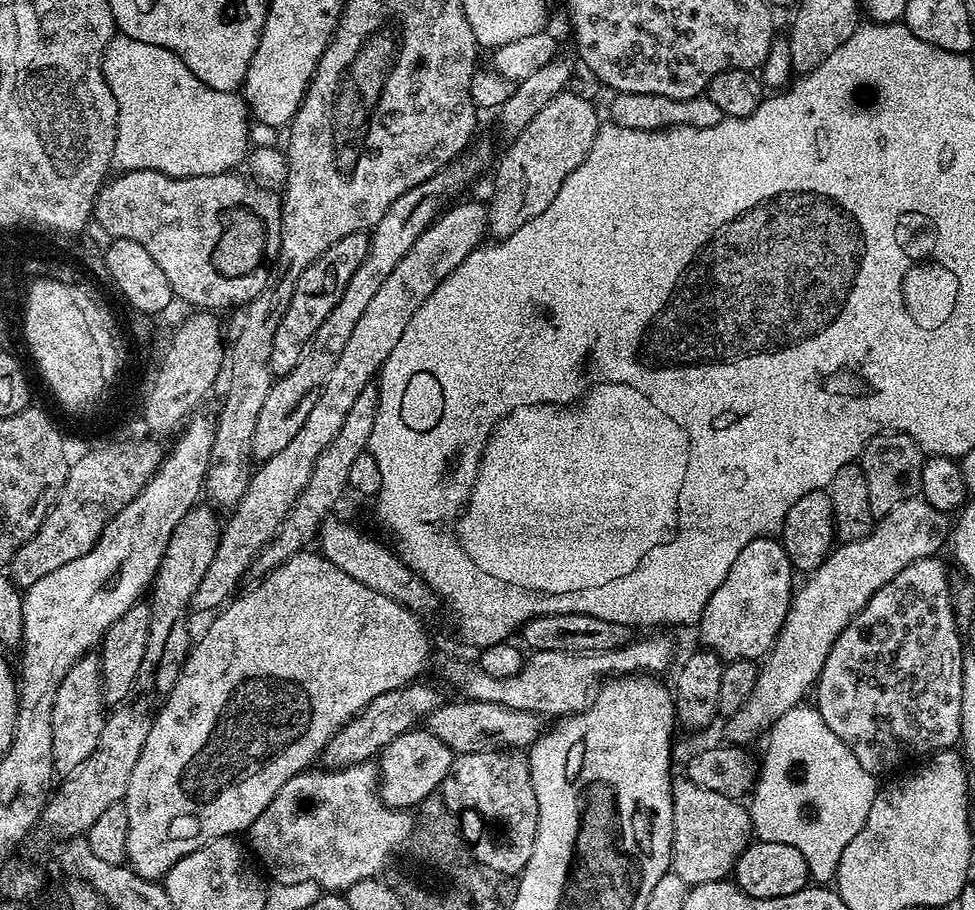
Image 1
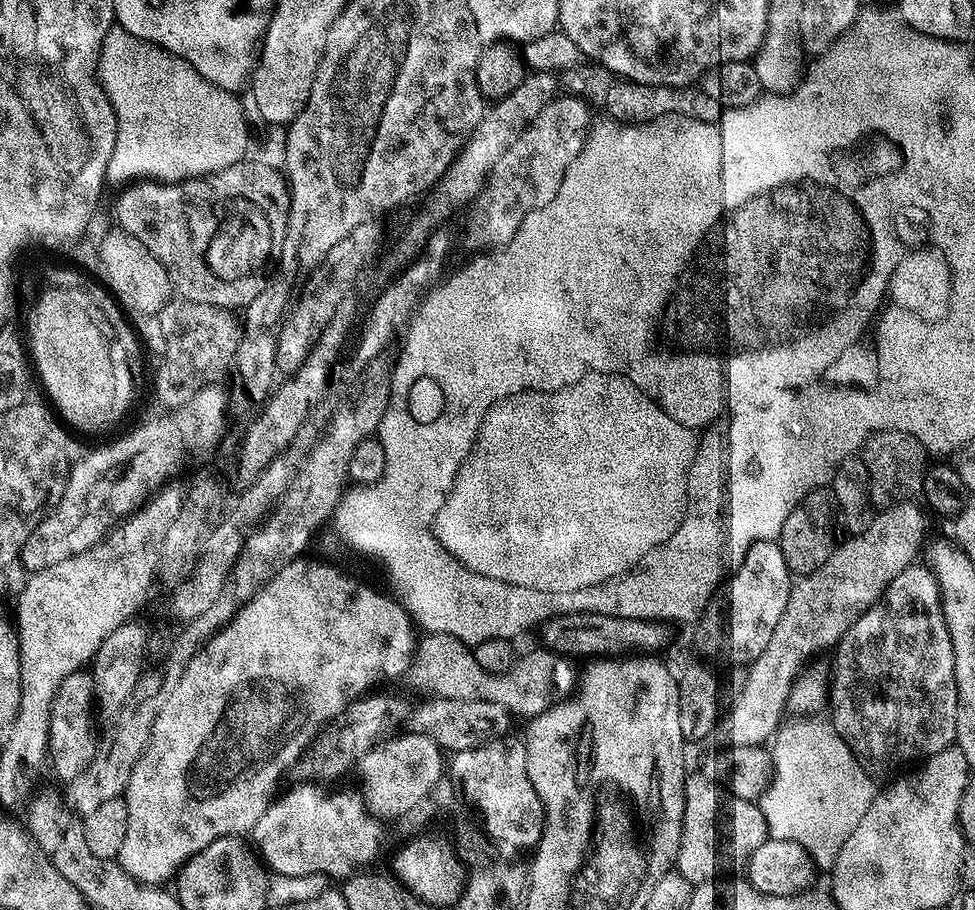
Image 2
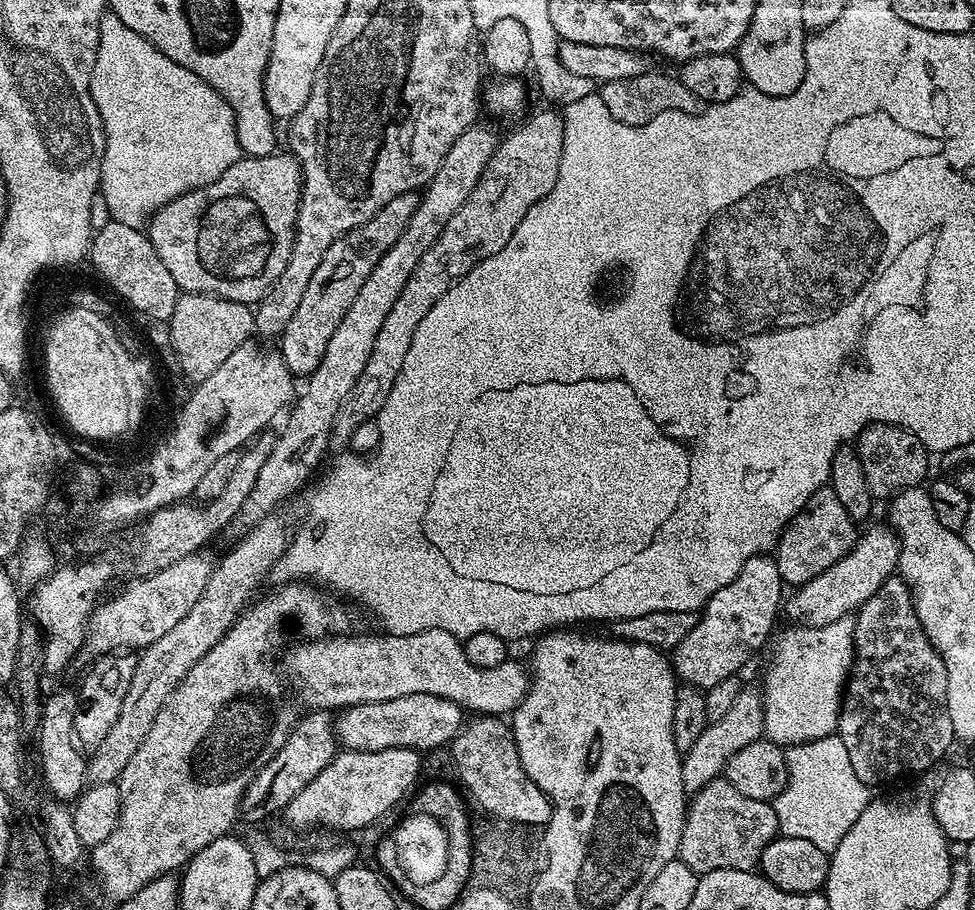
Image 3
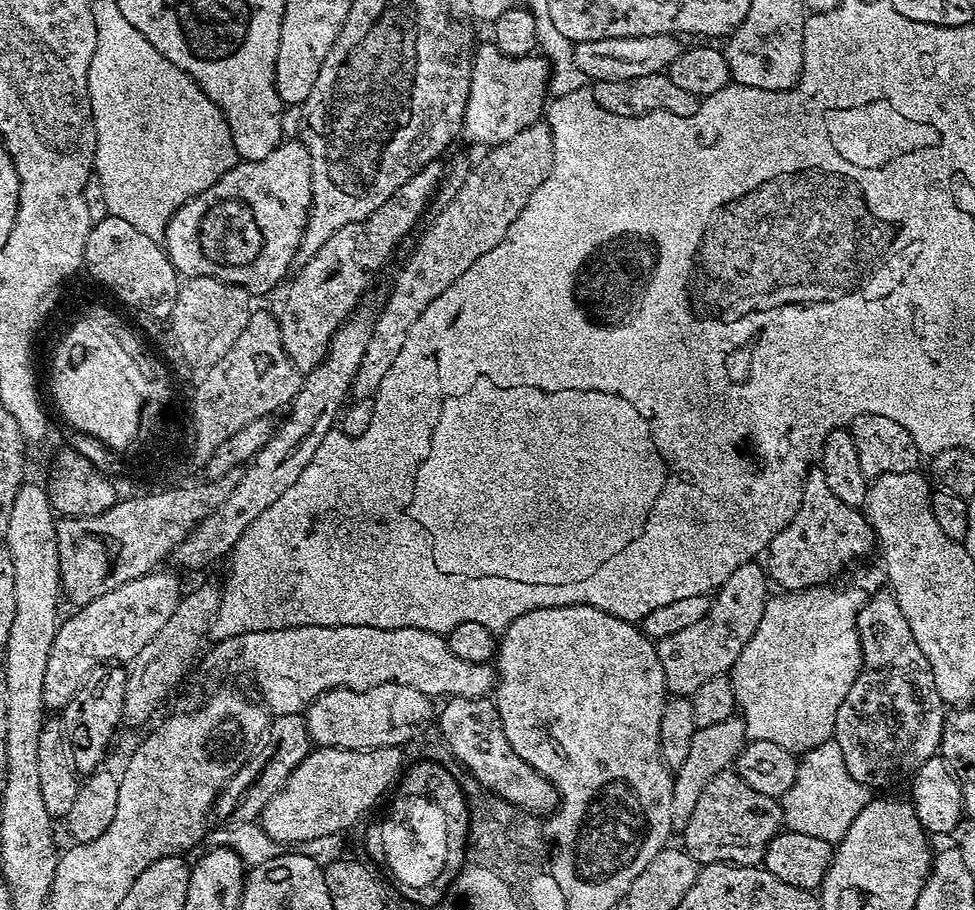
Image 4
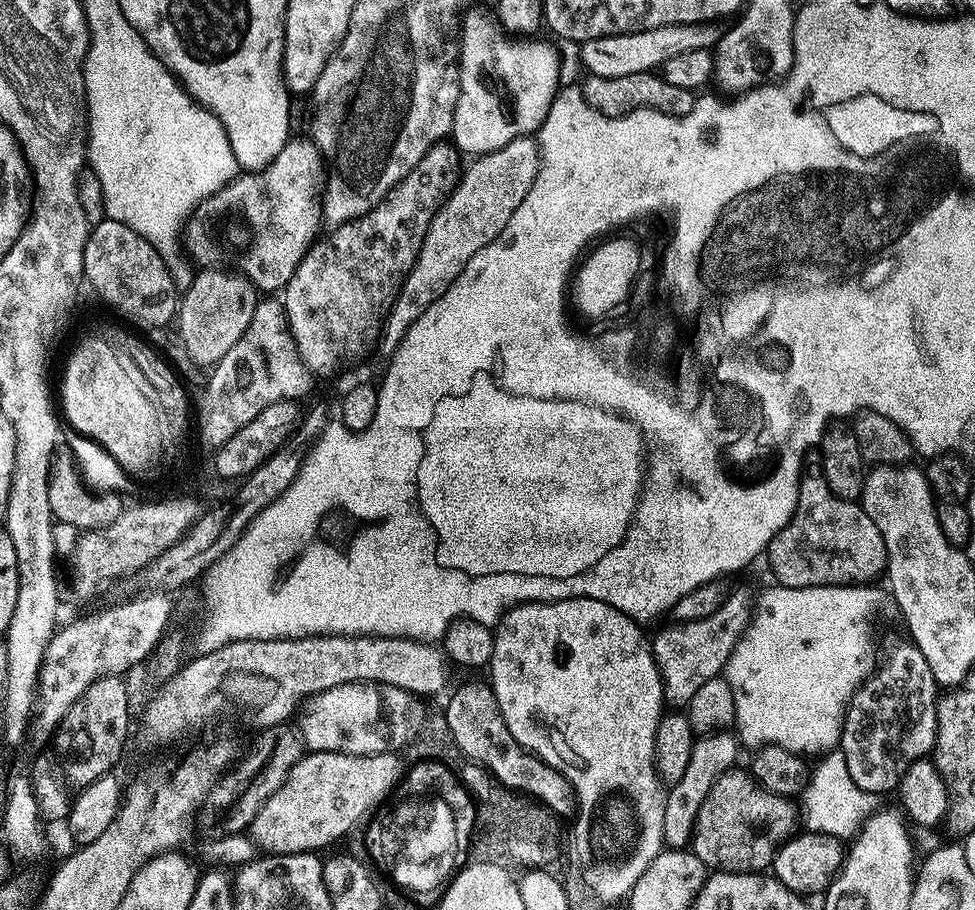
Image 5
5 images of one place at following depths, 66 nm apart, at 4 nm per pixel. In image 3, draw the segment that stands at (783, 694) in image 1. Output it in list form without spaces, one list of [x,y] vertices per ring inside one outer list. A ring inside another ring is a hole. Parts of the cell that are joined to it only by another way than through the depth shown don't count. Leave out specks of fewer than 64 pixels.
[[[891,527],[872,528],[868,533],[861,535],[857,539],[856,545],[852,547],[846,555],[838,562],[834,562],[834,566],[830,566],[830,570],[822,570],[822,574],[818,574],[818,578],[810,578],[810,582],[799,585],[795,589],[796,592],[792,597],[787,597],[786,612],[788,608],[789,621],[799,622],[804,626],[819,626],[829,624],[843,616],[852,616],[862,605],[867,602],[875,592],[883,586],[888,577],[897,571],[900,563],[900,540]],[[745,687],[734,698],[734,706],[722,714],[722,718],[713,720],[698,734],[698,742],[690,746],[688,752],[682,756],[682,782],[685,793],[695,794],[704,789],[712,780],[717,779],[723,773],[728,760],[742,746],[750,746],[750,742],[761,739],[764,736],[764,701],[761,693],[752,688]]]

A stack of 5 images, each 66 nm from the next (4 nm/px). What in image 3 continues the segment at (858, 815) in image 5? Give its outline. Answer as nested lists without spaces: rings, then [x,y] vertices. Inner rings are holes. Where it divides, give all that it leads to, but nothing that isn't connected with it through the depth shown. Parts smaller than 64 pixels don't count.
[[[833,734],[826,738],[811,740],[809,744],[798,744],[789,747],[786,752],[788,758],[788,784],[782,794],[774,801],[776,817],[778,818],[778,832],[781,836],[790,838],[806,838],[806,842],[814,842],[818,850],[832,853],[842,842],[842,838],[858,822],[858,814],[866,810],[870,799],[869,785],[862,783],[858,774],[854,774],[854,766],[850,766],[850,754],[846,754],[846,746],[839,735]]]

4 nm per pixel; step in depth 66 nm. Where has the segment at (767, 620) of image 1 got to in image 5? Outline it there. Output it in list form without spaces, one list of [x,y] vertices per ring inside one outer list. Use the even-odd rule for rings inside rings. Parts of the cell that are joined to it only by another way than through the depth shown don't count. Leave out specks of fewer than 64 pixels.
[[[733,591],[714,614],[701,620],[672,622],[669,628],[657,634],[656,640],[654,636],[651,641],[652,657],[656,659],[656,669],[660,671],[664,702],[669,709],[683,709],[705,682],[723,673],[749,614],[750,596],[748,600],[746,593]]]

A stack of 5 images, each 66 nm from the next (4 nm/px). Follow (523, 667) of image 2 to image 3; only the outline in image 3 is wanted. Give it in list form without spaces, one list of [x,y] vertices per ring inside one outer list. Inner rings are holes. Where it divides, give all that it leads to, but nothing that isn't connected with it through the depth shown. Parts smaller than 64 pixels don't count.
[[[431,628],[418,634],[409,636],[332,636],[318,638],[309,642],[300,642],[297,648],[288,652],[288,672],[292,675],[290,688],[300,695],[300,700],[312,710],[343,710],[353,704],[373,704],[386,702],[390,698],[402,698],[408,694],[434,694],[438,698],[446,698],[450,702],[459,704],[469,713],[487,714],[499,717],[500,712],[511,714],[520,707],[530,687],[530,676],[520,664],[506,662],[502,666],[493,668],[479,668],[466,658],[461,637],[450,634],[446,630]]]

